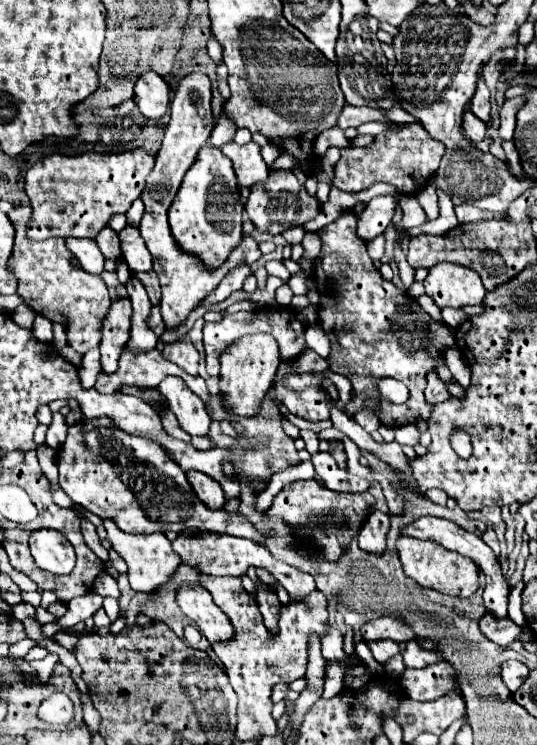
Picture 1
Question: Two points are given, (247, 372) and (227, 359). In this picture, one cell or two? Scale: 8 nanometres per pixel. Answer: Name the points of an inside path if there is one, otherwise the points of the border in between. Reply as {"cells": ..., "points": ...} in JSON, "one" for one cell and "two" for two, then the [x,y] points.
{"cells":"one","points":[[236,369]]}

